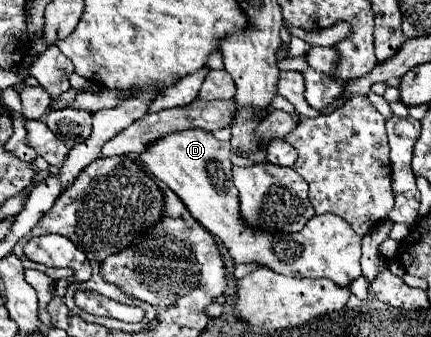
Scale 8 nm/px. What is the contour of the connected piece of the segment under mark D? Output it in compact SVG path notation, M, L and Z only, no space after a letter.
M201 128L171 132L151 142L145 152L139 154L139 160L183 200L199 224L227 246L235 262L259 262L287 276L329 278L339 286L349 286L351 280L361 276L361 236L357 236L337 214L313 216L301 232L291 234L289 244L283 244L283 236L247 228L239 216L237 188L231 180L231 146L229 142L217 140L211 132Z

